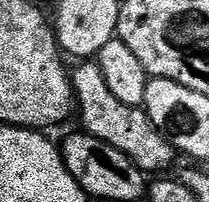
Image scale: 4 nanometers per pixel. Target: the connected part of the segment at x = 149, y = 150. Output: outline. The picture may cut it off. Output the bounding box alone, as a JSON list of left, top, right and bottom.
[71,62,175,173]

